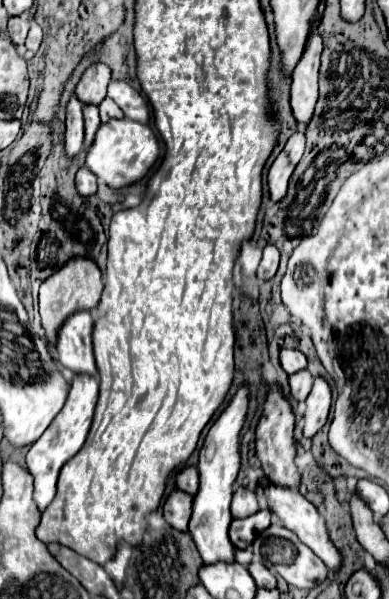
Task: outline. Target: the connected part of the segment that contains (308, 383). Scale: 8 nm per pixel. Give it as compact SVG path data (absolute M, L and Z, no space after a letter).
M308 369L290 375L290 393L294 399L306 399L310 389L312 389L312 375Z

